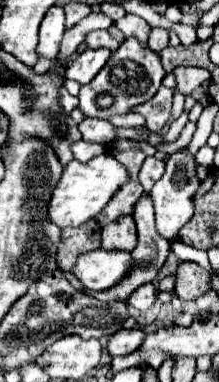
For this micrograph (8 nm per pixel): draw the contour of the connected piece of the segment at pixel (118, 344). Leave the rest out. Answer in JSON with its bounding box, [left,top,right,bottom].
[108,328,144,358]

